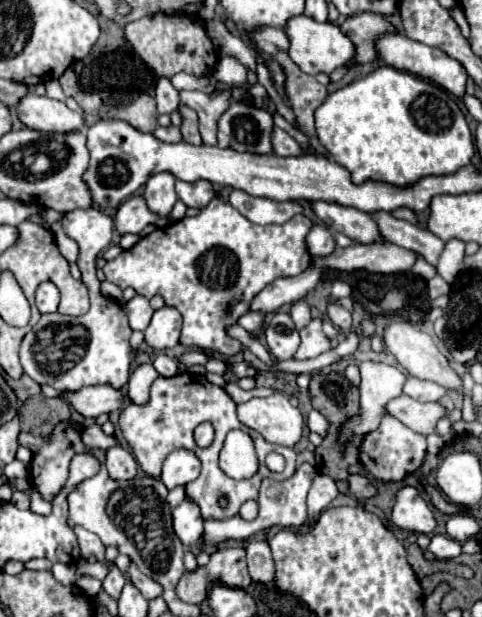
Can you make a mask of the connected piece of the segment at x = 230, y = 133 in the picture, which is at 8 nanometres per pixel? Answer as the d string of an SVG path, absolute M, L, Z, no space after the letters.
M232 102L218 120L218 146L236 152L272 152L272 128L270 112L244 102Z

